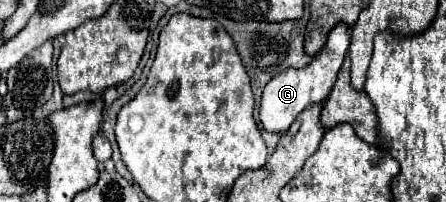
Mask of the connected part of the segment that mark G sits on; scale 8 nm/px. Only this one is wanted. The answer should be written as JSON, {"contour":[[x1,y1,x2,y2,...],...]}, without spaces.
{"contour":[[338,24,330,36,328,36,328,42,326,46,320,50,320,54,304,68,286,68,284,72,276,74,264,88,262,92,262,100,260,100,260,126,262,130,266,132,276,132,276,134,284,134,288,132,290,124,296,120,296,116,312,106,312,104,320,104,328,98,328,92,332,90,334,82,336,82,336,76,338,76,338,70,344,62,344,56,348,52,348,28,344,24]]}

